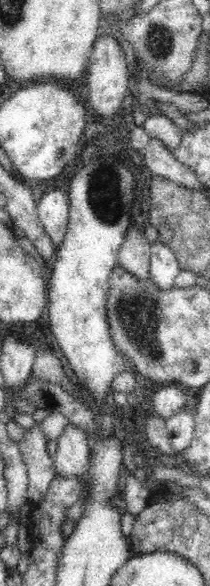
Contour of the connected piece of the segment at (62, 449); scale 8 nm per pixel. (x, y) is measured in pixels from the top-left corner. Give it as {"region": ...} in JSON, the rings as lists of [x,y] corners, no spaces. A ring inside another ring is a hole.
{"region":[[[70,422],[57,437],[57,450],[53,457],[57,475],[82,475],[84,471],[87,471],[89,451],[90,441],[85,430]]]}

